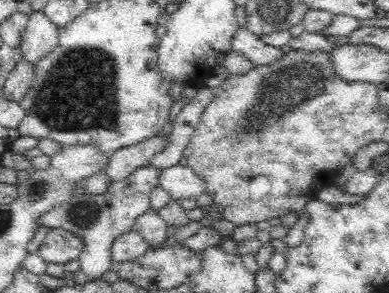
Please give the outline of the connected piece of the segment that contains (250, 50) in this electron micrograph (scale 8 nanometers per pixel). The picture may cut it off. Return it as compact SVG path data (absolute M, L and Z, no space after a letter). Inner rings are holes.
M247 27L237 29L232 38L231 50L245 56L254 66L275 63L283 57L280 48L269 46L265 41L261 41L261 37L253 34Z

